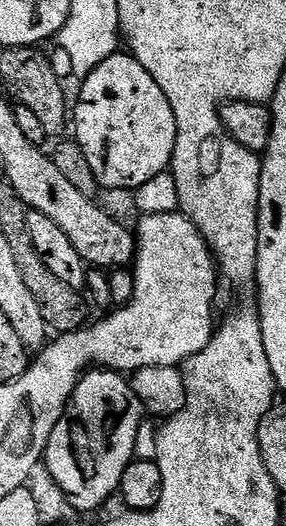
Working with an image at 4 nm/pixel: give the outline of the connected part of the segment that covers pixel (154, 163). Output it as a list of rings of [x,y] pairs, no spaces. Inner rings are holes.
[[[115,53],[108,57],[94,72],[81,80],[82,88],[78,91],[78,104],[72,107],[72,135],[80,145],[80,149],[84,153],[84,157],[88,157],[88,165],[92,165],[92,173],[96,173],[96,181],[99,188],[110,191],[127,191],[133,193],[137,191],[140,185],[144,185],[144,181],[152,181],[152,177],[163,174],[170,166],[170,158],[174,155],[176,149],[176,117],[172,113],[172,105],[168,105],[168,97],[164,97],[164,92],[160,89],[160,85],[156,85],[156,81],[152,81],[152,73],[148,73],[148,69],[144,69],[144,65],[140,65],[134,60],[134,56],[129,53]]]

